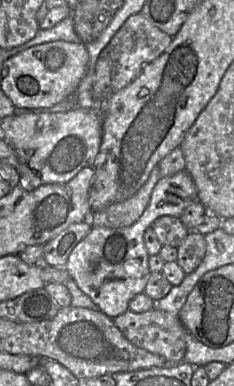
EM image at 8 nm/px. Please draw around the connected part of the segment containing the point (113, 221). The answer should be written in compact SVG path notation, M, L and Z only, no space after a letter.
M157 165L153 168L147 182L132 197L93 213L92 228L97 226L124 228L135 224L148 207L152 191L161 177Z

